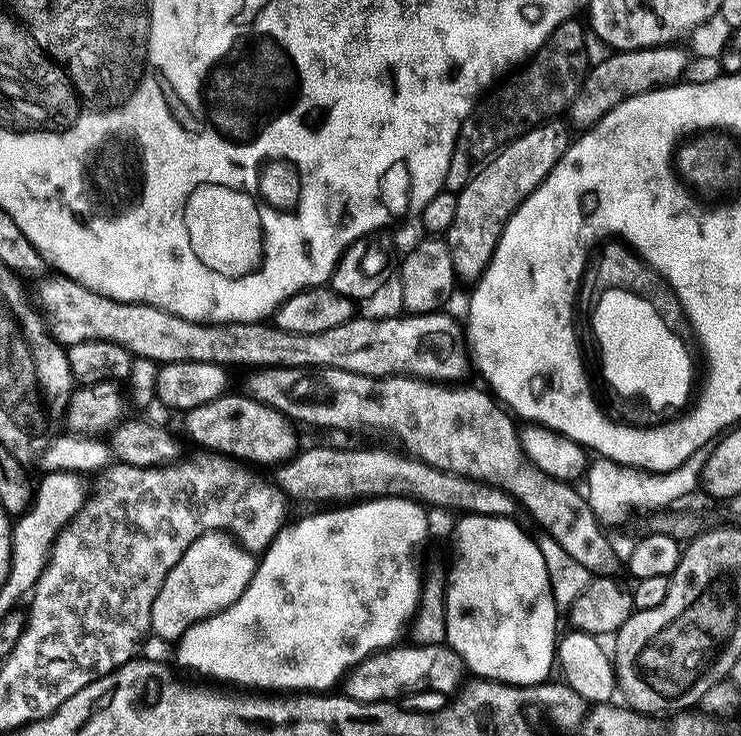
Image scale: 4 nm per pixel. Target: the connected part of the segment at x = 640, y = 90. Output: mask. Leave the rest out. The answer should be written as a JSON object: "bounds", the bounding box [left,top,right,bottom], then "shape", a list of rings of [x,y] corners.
{"bounds":[570,46,689,126],"shape":[[[680,46],[639,48],[629,52],[613,51],[602,62],[589,67],[584,83],[580,85],[570,105],[571,123],[595,126],[604,119],[607,112],[614,110],[614,106],[635,96],[651,93],[653,88],[666,88],[677,83],[687,71],[689,59],[689,53],[684,53]]]}

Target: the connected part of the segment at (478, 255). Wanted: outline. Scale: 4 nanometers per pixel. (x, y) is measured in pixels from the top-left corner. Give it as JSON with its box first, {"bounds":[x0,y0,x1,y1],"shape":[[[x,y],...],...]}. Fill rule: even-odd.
{"bounds":[446,118,570,282],"shape":[[[549,118],[537,128],[510,141],[458,193],[458,214],[446,233],[446,239],[452,245],[454,270],[461,281],[475,282],[480,279],[486,266],[492,261],[508,219],[547,176],[555,173],[556,163],[570,143],[569,125],[564,125],[562,121],[560,118]]]}

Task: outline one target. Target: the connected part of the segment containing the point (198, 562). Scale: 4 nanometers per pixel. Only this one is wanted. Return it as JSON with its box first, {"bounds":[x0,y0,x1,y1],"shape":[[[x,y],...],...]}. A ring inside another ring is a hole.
{"bounds":[151,530,258,642],"shape":[[[205,530],[174,562],[152,607],[151,631],[176,642],[200,620],[228,608],[250,586],[258,560],[235,536],[223,530]]]}

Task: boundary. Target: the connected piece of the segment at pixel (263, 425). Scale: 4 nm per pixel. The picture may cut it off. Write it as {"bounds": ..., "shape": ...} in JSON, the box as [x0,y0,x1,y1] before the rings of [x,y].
{"bounds":[183,394,298,466],"shape":[[[247,394],[232,395],[219,396],[183,413],[184,428],[194,443],[201,444],[212,452],[233,456],[236,460],[254,460],[258,464],[272,464],[271,466],[279,465],[296,455],[298,445],[296,434],[292,430],[294,426],[283,412],[266,406]]]}

